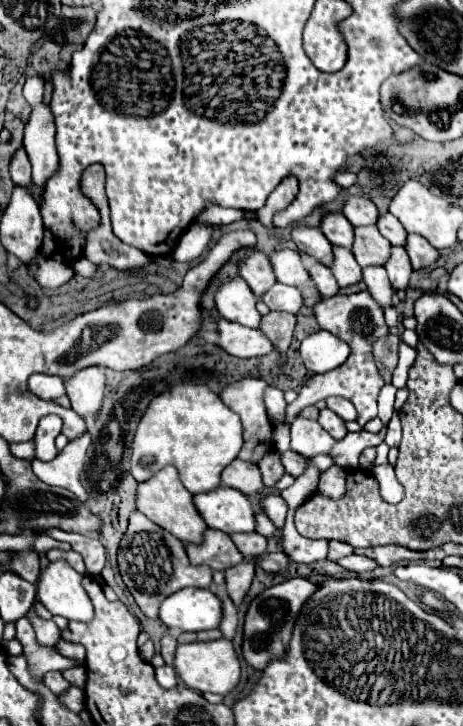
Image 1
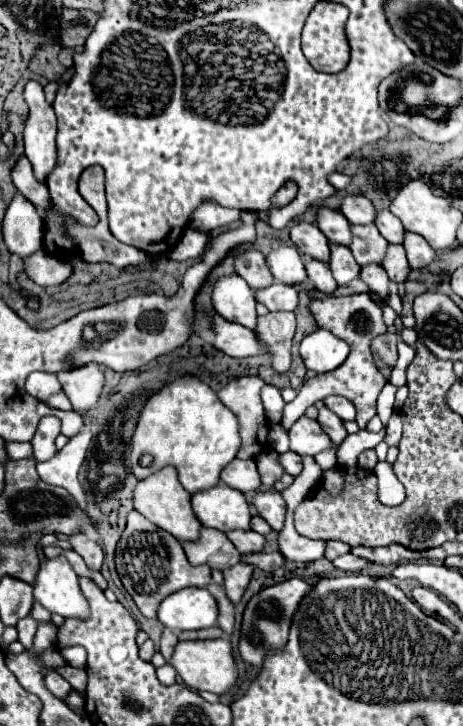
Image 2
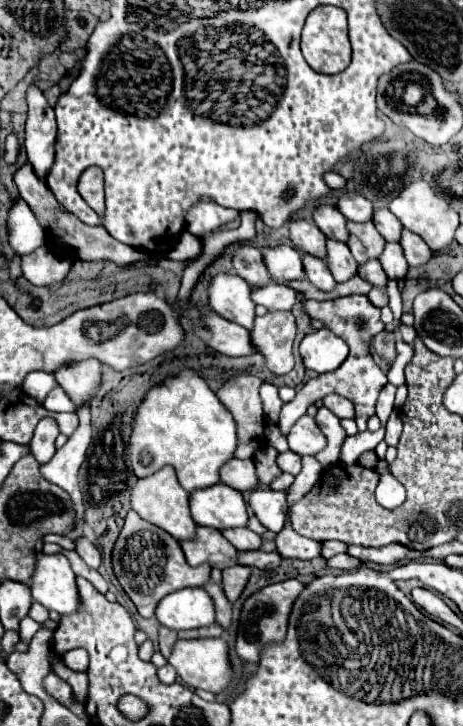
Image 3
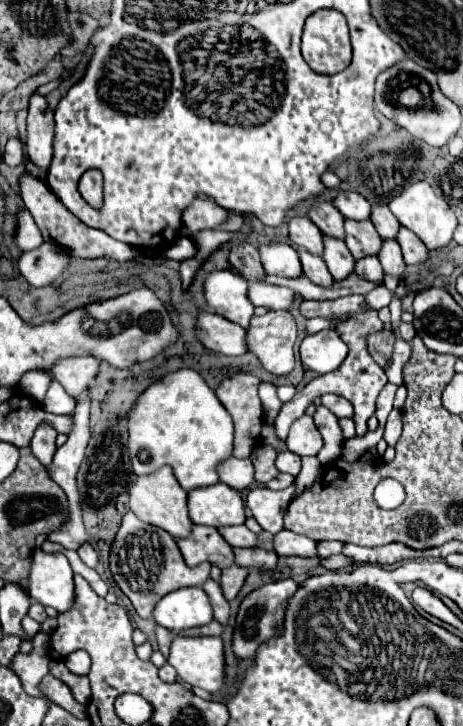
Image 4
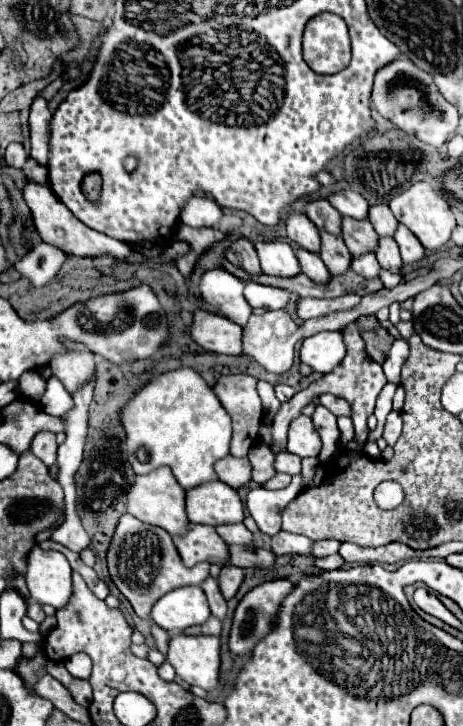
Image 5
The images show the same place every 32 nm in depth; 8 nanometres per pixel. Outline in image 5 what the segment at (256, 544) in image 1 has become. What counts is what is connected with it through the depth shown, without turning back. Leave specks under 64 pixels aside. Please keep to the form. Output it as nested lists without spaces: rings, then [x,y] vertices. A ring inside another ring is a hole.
[[[222,524],[216,526],[216,532],[226,544],[252,544],[252,534],[244,524]]]

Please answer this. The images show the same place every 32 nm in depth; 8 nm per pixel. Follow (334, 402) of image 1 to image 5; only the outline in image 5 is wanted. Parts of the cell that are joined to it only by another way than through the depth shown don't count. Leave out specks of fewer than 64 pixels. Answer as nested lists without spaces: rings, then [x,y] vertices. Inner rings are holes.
[[[320,394],[318,396],[318,402],[328,408],[334,416],[348,416],[350,408],[348,408],[348,402],[346,400],[340,400],[338,396],[332,396],[332,394]]]

